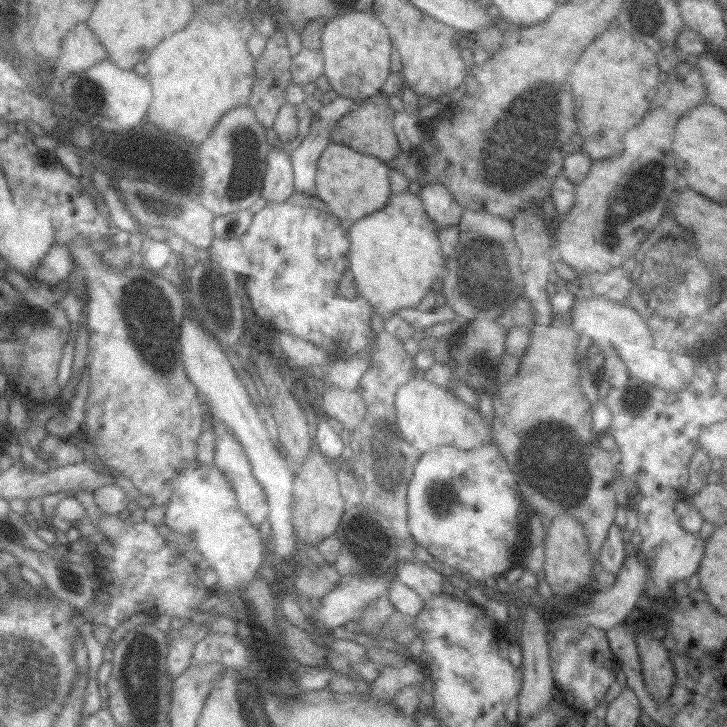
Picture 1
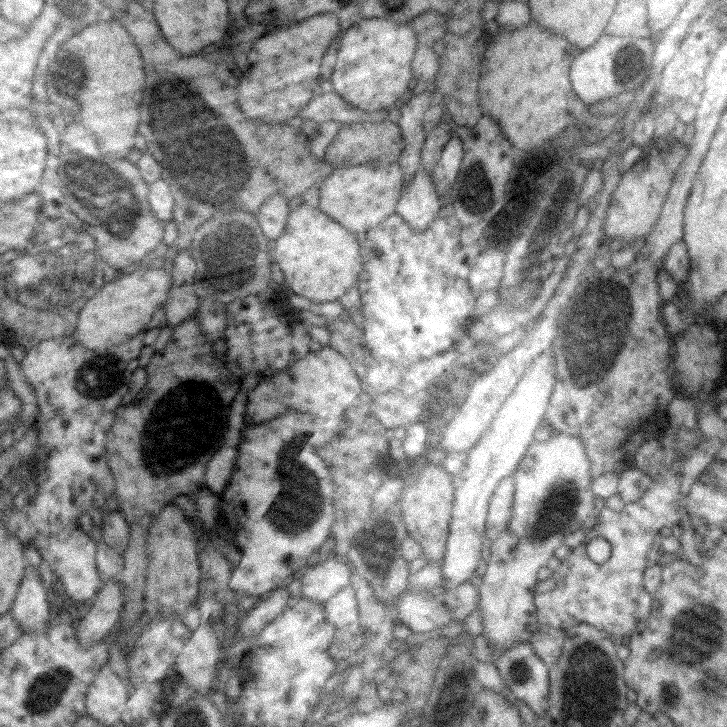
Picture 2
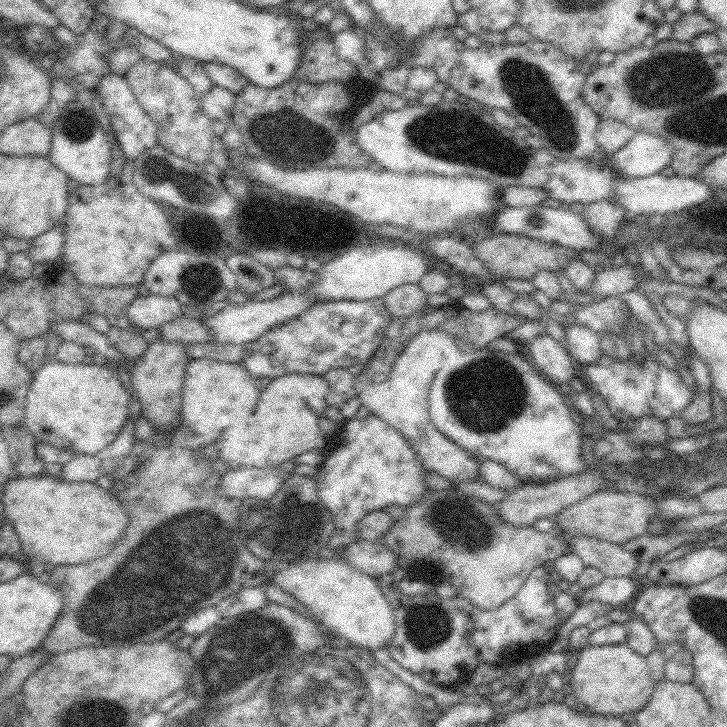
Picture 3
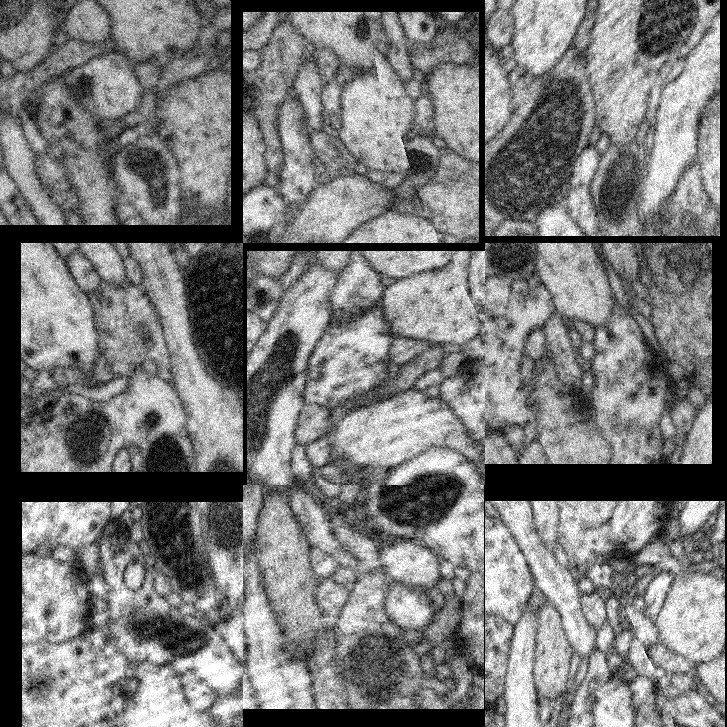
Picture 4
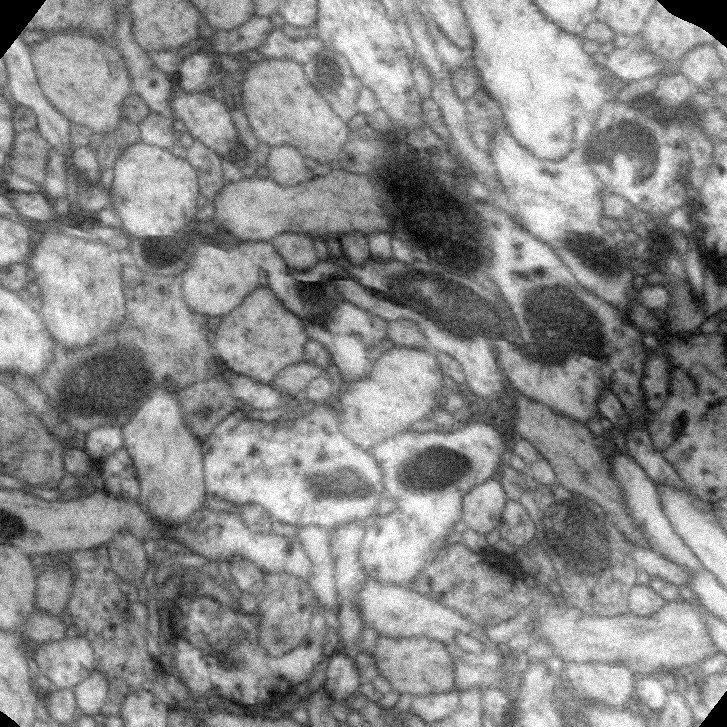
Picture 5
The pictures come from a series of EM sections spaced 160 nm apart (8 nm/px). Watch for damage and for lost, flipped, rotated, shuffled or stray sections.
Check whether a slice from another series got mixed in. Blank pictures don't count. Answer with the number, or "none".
none

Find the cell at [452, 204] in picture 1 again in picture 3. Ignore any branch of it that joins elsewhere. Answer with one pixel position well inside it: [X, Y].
[248, 483]

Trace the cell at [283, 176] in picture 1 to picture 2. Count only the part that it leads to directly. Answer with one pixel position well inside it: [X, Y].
[447, 170]

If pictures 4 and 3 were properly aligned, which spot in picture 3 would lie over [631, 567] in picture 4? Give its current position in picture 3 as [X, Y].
[562, 617]

